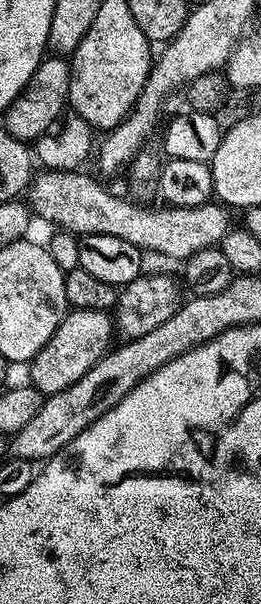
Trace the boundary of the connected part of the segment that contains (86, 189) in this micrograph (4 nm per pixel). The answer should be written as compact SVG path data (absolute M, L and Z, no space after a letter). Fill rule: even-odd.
M45 170L32 179L27 191L27 202L32 213L45 222L54 222L54 227L78 236L102 234L119 236L138 246L143 252L162 254L165 258L184 260L205 248L220 247L229 235L230 211L224 205L210 200L203 206L183 208L162 205L162 210L153 206L136 206L129 198L111 196L104 181L96 182L91 175L76 170Z

